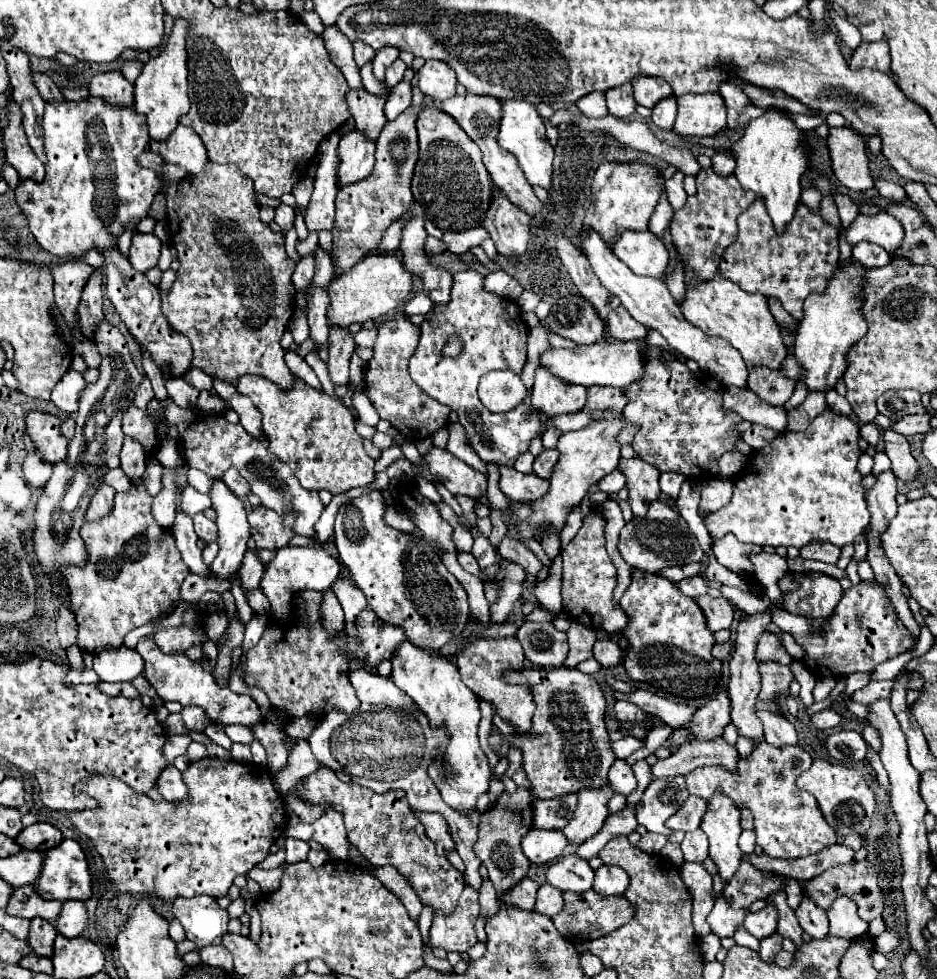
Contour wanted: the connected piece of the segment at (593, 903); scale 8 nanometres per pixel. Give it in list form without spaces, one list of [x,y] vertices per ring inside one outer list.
[[[595,890],[591,892],[563,892],[565,908],[553,918],[555,928],[571,942],[591,942],[599,936],[607,936],[607,932],[613,932],[621,928],[623,924],[631,922],[637,908],[631,904],[625,896],[603,896]]]

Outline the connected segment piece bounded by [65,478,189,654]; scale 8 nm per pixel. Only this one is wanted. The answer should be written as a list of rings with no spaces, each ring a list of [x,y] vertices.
[[[141,478],[131,480],[129,492],[115,494],[113,510],[97,522],[85,522],[81,526],[81,538],[87,548],[87,564],[71,566],[65,572],[71,590],[71,610],[77,620],[77,646],[91,654],[101,654],[105,648],[119,648],[127,632],[147,622],[153,622],[169,614],[181,602],[181,582],[189,574],[187,564],[183,564],[181,552],[175,546],[169,528],[157,524],[151,514],[153,496],[147,492]]]

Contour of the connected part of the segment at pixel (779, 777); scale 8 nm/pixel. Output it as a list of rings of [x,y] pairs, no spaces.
[[[763,742],[747,758],[739,758],[737,774],[729,772],[725,766],[705,766],[695,768],[685,778],[689,794],[695,794],[707,802],[713,794],[725,794],[737,808],[747,808],[755,818],[753,832],[757,834],[757,846],[761,846],[771,858],[793,860],[839,844],[837,830],[827,824],[819,804],[815,804],[815,798],[809,792],[799,790],[795,784],[799,774],[811,764],[811,754],[799,744],[771,746]]]

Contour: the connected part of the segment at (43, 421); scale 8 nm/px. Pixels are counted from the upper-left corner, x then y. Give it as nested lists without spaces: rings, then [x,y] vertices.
[[[31,410],[27,414],[27,434],[35,442],[43,460],[55,464],[67,454],[67,438],[61,434],[61,420],[53,414]]]

